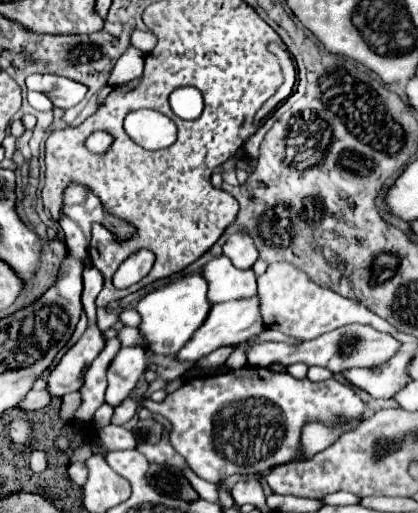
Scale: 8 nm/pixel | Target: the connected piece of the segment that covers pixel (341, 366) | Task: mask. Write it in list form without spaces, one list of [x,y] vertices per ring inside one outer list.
[[[349,324],[349,326],[341,326],[335,328],[333,332],[327,332],[315,340],[309,342],[301,342],[297,346],[289,346],[285,342],[269,342],[269,344],[259,344],[253,346],[251,350],[247,350],[247,364],[249,366],[269,366],[273,360],[281,362],[283,366],[295,364],[295,362],[303,362],[307,366],[323,366],[329,368],[333,374],[339,374],[347,368],[355,368],[355,366],[375,366],[375,364],[383,364],[383,360],[389,360],[399,348],[399,342],[383,332],[373,330],[371,326],[363,326],[363,324]]]

